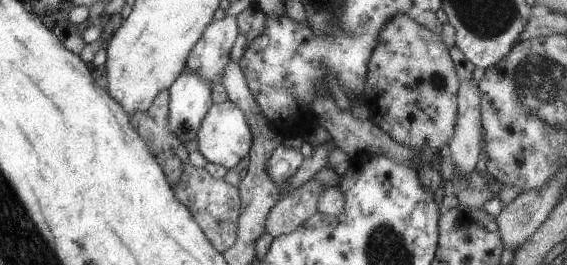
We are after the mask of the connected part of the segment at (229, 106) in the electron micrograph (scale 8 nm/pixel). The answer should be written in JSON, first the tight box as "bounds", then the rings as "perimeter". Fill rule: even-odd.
{"bounds":[197,100,252,169],"perimeter":[[[231,100],[213,104],[205,114],[197,137],[199,151],[209,163],[221,165],[225,169],[234,168],[249,153],[252,144],[252,131],[245,114]]]}

